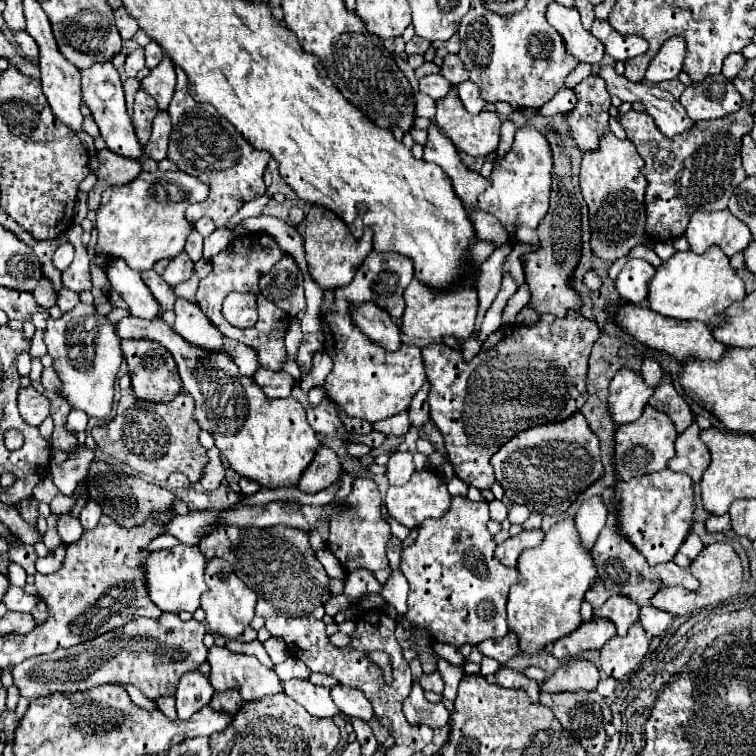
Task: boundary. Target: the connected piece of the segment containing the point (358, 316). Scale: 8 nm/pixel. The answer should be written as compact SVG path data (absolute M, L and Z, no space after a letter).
M373 302L355 306L355 310L351 312L353 312L355 326L363 334L367 334L371 342L375 342L377 346L383 346L385 350L399 350L401 332L387 312L379 310L379 306L375 306Z

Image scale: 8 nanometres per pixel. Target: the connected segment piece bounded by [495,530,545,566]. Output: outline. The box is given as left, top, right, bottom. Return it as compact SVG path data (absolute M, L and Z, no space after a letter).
M531 530L531 532L521 532L513 538L507 538L505 542L501 542L497 548L495 548L495 556L499 558L499 562L503 562L505 566L515 566L517 564L517 558L523 550L527 548L533 548L533 546L539 546L543 542L543 530Z

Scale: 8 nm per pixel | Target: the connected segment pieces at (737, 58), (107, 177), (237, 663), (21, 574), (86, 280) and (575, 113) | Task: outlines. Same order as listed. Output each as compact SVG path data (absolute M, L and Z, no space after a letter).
M729 54L729 56L725 58L725 62L723 62L723 76L725 76L727 80L733 80L743 66L745 66L743 54Z
M107 148L99 150L97 158L99 158L99 180L93 186L93 190L89 192L89 210L99 208L99 198L103 194L103 190L107 190L111 186L127 184L127 182L135 180L141 172L139 160L129 160L129 158L117 156Z
M213 646L213 648L209 648L207 662L211 664L209 680L211 680L211 686L215 688L215 692L223 692L223 690L235 688L235 690L241 692L243 700L259 700L259 698L283 692L283 684L281 684L279 676L271 668L263 666L255 656L235 654L235 652L229 652L227 648Z
M11 564L9 566L9 582L11 584L15 584L15 586L19 586L19 588L23 588L27 582L27 574L25 574L25 570L21 568L21 566L17 566L17 564Z
M81 242L75 244L75 258L73 262L63 270L61 282L71 292L83 292L91 290L91 274L89 274L89 256Z
M589 76L575 86L577 104L567 114L569 132L575 146L585 154L599 144L599 138L609 132L609 108L611 96L605 82L597 76Z

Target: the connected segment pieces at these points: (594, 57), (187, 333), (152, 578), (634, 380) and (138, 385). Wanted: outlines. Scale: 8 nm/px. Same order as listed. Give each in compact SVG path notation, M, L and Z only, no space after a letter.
M551 2L551 6L547 6L547 22L563 36L567 54L579 58L579 62L601 62L605 48L591 32L581 26L579 12L575 8Z
M177 298L175 302L175 332L189 344L207 350L225 350L225 336L219 328L211 326L207 316L189 300Z
M179 544L169 550L157 550L149 554L147 562L147 586L149 586L149 596L151 600L163 610L163 612L195 612L199 608L199 598L207 590L207 584L203 580L205 574L205 556L197 546L187 546Z
M627 368L619 370L609 384L609 396L607 396L607 410L613 424L621 426L641 418L643 408L647 406L651 394L653 388L643 384L637 372Z
M121 340L121 350L129 366L131 386L137 398L145 402L171 402L181 392L181 378L169 350L151 340Z

